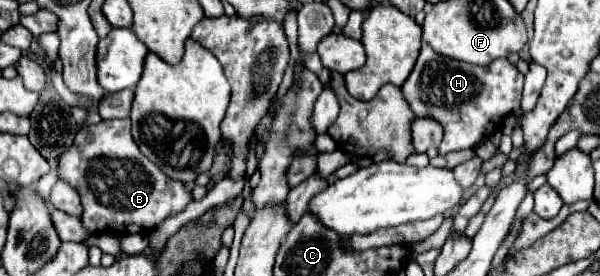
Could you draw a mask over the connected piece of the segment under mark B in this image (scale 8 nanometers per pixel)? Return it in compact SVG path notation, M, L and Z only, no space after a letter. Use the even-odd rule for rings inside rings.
M110 119L84 127L76 135L74 145L60 159L60 179L78 189L84 207L82 223L90 233L150 233L166 217L184 211L184 207L192 201L192 193L184 183L170 179L154 163L150 163L146 155L142 155L138 143L134 143L130 135L128 119Z

